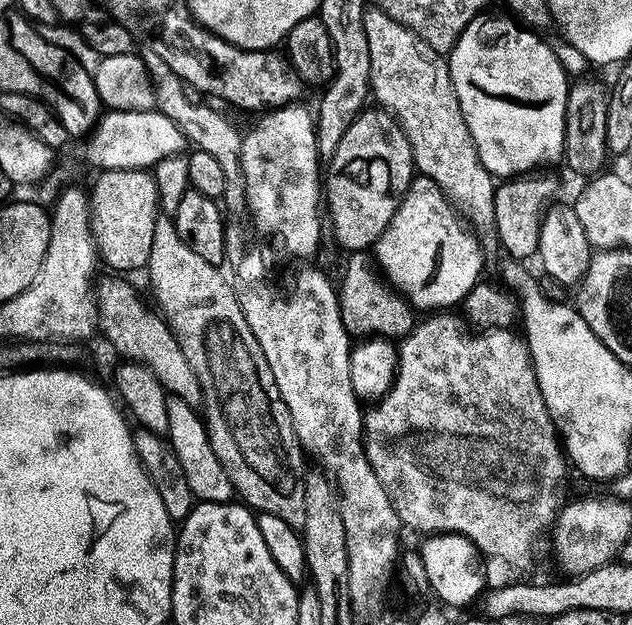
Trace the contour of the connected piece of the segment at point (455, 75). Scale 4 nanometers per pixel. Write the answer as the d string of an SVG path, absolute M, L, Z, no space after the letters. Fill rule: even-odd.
M505 16L495 20L475 21L469 30L461 38L454 50L449 54L448 64L450 66L450 78L453 80L454 89L457 90L457 98L461 104L462 114L465 117L466 126L473 135L474 144L478 148L478 156L482 164L492 176L501 179L515 179L517 176L530 175L538 171L541 166L560 163L563 160L565 130L567 129L567 108L568 94L571 89L571 82L560 60L556 56L555 48L548 45L534 29L530 29L525 24Z

